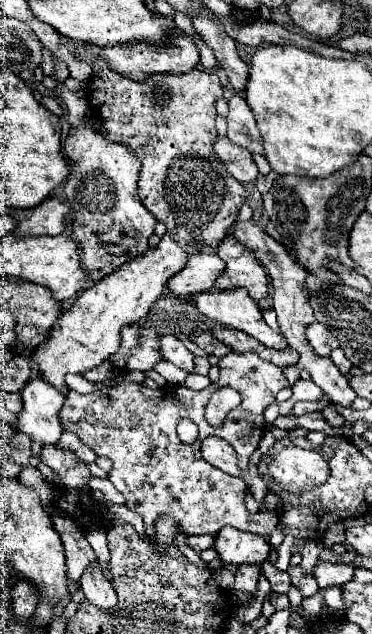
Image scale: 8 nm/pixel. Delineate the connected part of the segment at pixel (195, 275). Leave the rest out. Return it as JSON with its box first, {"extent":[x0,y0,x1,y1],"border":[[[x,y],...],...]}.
{"extent":[167,253,223,295],"border":[[[195,253],[179,271],[173,275],[167,283],[167,289],[177,295],[191,295],[191,293],[203,293],[209,291],[215,283],[215,279],[223,273],[223,259],[217,257],[217,253]]]}

